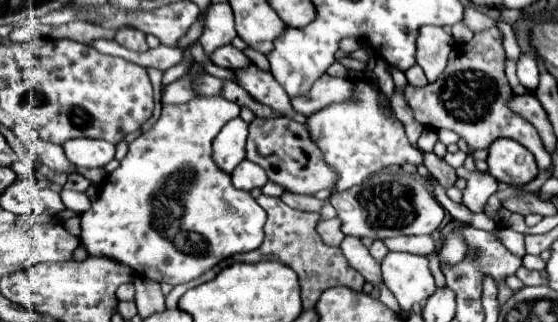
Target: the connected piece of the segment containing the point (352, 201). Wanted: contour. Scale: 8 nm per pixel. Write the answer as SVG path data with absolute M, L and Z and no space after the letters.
M379 172L367 178L363 184L353 186L345 192L331 194L331 206L337 210L343 226L341 230L349 236L369 238L393 238L411 234L433 234L443 222L445 210L435 200L431 188L407 172Z

